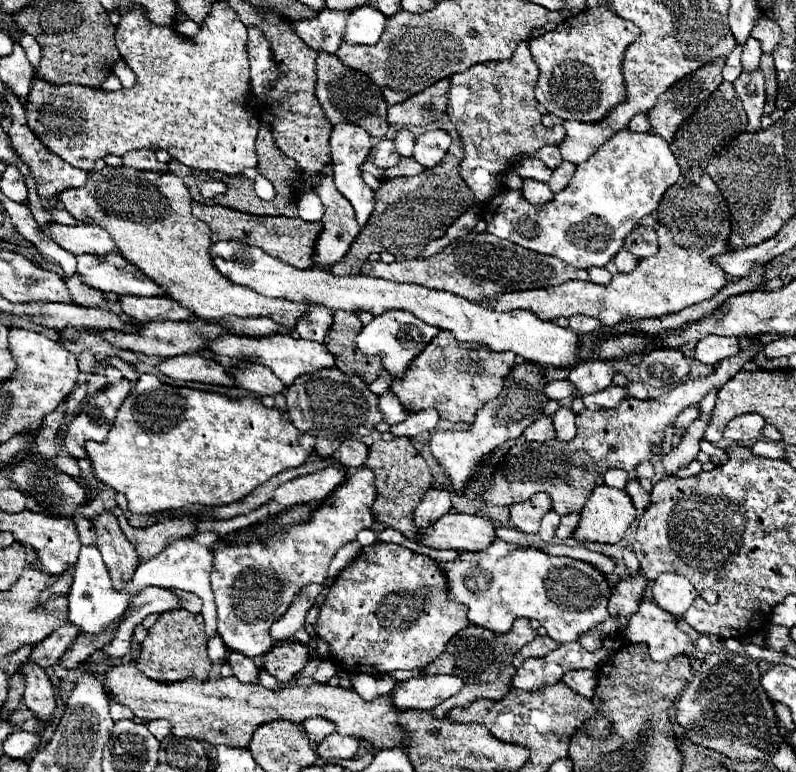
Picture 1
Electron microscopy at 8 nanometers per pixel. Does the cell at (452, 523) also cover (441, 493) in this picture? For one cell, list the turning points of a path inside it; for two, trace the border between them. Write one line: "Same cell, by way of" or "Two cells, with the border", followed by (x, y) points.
Two cells, with the border (418, 534), (422, 528), (427, 528), (442, 516), (454, 510)

